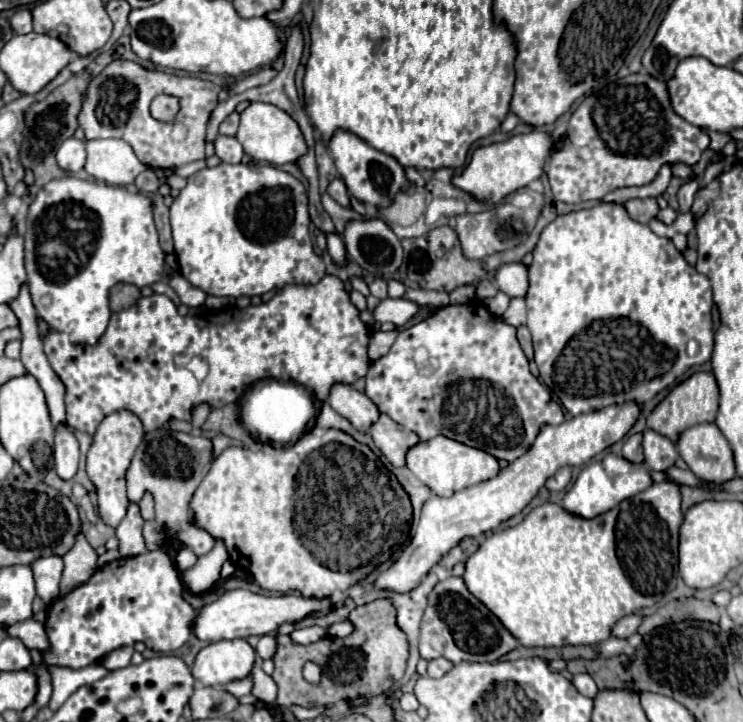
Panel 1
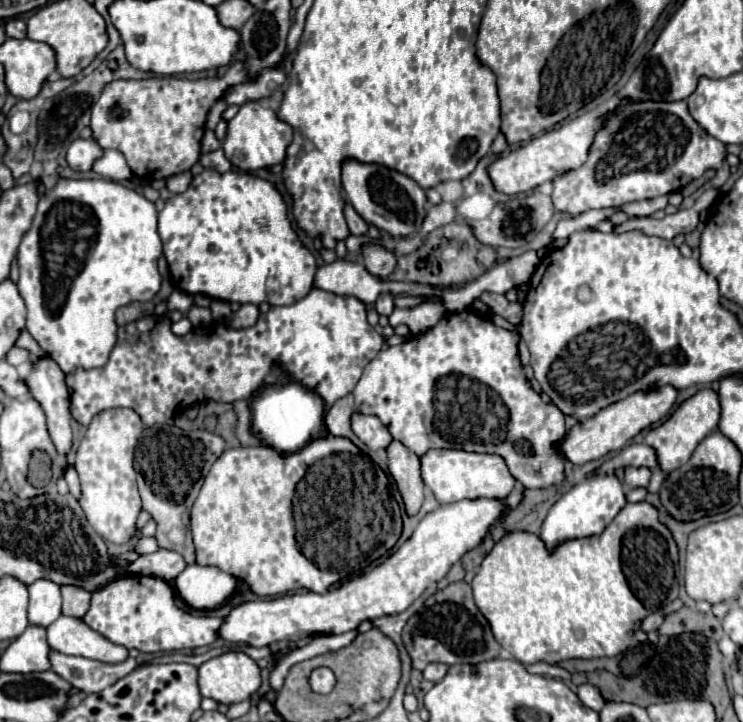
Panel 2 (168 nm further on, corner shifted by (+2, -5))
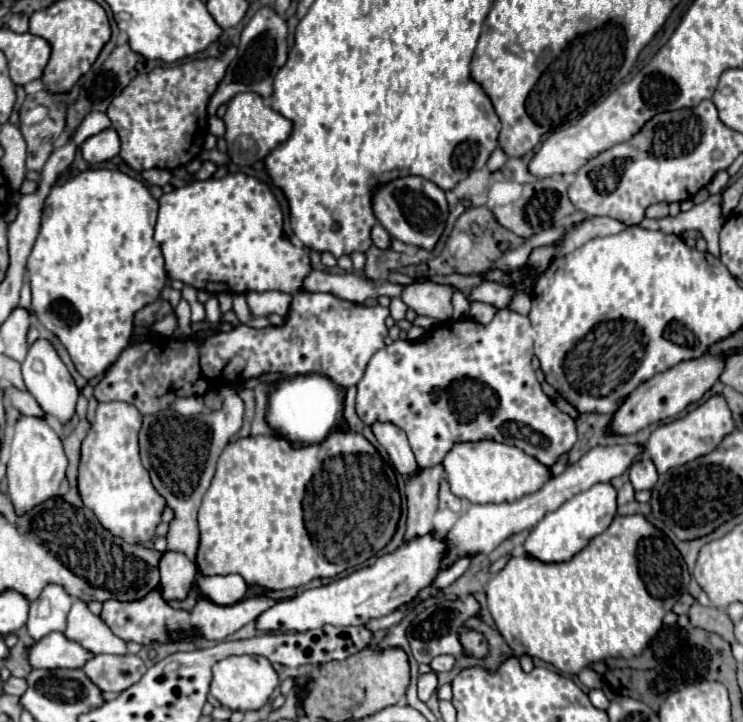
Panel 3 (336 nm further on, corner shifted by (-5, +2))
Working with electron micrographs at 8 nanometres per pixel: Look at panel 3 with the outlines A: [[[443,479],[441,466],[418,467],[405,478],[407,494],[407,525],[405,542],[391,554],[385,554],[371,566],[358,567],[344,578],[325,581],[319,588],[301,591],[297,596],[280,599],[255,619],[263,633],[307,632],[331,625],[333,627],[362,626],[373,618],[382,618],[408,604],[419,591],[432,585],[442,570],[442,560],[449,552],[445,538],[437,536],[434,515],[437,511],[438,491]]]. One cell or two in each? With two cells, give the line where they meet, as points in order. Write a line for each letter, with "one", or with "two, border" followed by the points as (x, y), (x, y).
A: two, border (435, 531), (429, 531), (405, 541)

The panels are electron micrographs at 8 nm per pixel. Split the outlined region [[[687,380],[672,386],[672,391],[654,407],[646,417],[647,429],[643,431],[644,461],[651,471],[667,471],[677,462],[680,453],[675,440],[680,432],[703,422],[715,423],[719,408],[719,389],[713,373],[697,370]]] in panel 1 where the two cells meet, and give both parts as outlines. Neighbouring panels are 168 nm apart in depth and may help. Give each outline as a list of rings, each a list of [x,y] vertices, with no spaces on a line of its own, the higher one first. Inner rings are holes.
[[[697,370],[687,380],[672,386],[672,391],[646,417],[647,429],[675,441],[680,432],[703,422],[715,423],[719,408],[719,389],[713,373]]]
[[[652,429],[643,431],[641,445],[643,445],[644,461],[648,463],[651,471],[667,471],[680,457],[675,441]]]

